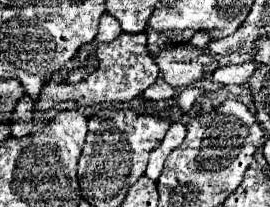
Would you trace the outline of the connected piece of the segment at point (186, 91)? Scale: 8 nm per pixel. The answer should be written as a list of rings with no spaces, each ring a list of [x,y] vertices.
[[[196,87],[184,88],[175,98],[177,106],[183,113],[187,113],[196,101],[197,95],[201,93],[201,90]]]

